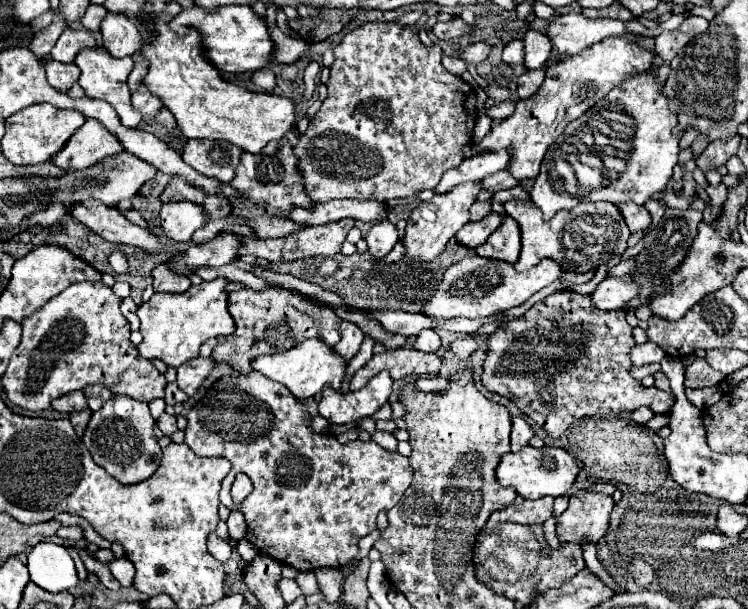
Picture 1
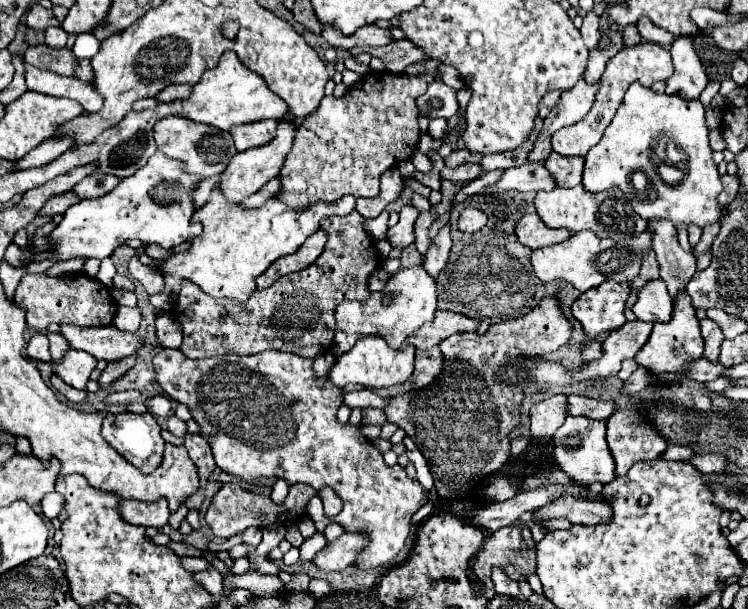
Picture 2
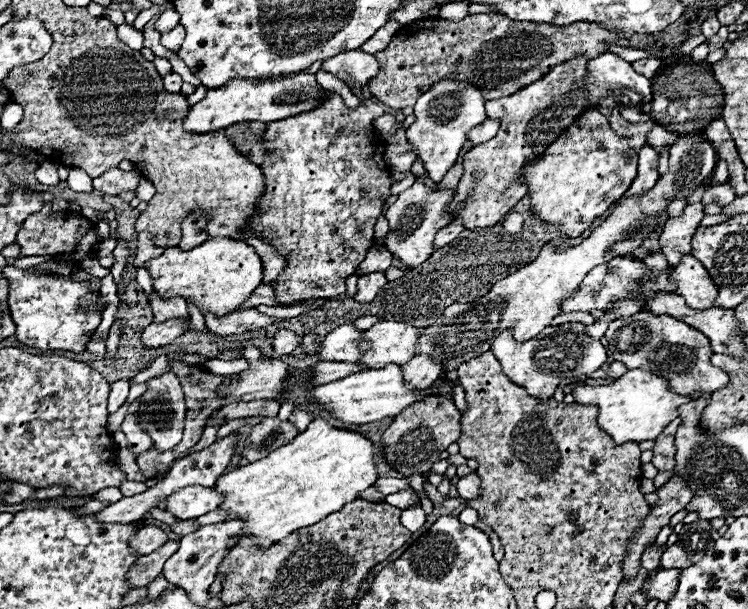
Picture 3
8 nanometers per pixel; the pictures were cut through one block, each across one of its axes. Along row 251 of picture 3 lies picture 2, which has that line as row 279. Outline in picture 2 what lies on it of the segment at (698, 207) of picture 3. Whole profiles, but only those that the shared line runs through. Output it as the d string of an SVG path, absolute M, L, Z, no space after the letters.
M662 220L648 222L648 228L654 232L654 252L660 264L660 278L666 282L672 298L678 298L682 288L692 280L696 272L696 258L690 252L684 252L676 238L676 228Z

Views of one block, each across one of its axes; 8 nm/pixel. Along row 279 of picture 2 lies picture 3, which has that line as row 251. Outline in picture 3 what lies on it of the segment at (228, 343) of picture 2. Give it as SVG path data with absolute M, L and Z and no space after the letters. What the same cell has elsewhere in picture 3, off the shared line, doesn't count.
M334 94L316 112L268 124L264 148L270 154L262 164L266 192L248 230L268 238L288 256L286 274L280 274L280 280L272 284L278 302L290 304L344 294L344 280L356 272L372 248L376 218L394 184L382 158L384 146L376 140L372 126L374 118L382 114L382 106L374 98L364 98L364 104L352 110Z

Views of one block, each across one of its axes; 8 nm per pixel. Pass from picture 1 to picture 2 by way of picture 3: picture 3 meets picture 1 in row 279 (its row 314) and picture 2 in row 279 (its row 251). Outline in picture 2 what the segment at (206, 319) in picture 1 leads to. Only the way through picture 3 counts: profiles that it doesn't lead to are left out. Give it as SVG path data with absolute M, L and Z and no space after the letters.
M220 184L212 188L208 204L194 212L194 222L202 222L204 230L200 236L190 238L190 248L182 254L174 254L164 264L166 288L162 294L149 296L150 304L156 308L170 308L176 300L182 280L198 284L206 294L214 298L230 298L244 302L256 290L256 276L260 276L274 260L296 252L304 240L318 230L322 218L344 216L354 210L354 198L344 196L336 202L316 202L306 208L290 208L278 196L270 196L260 208L246 208L230 202Z

